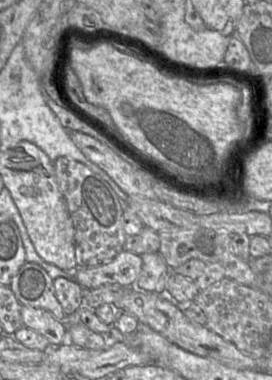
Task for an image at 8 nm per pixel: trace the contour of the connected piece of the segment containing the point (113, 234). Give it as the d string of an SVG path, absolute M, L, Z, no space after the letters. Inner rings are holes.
M59 157L54 161L54 168L60 192L74 227L77 268L99 267L111 262L124 249L127 235L123 228L123 214L128 207L118 198L110 185L86 165L71 158Z

